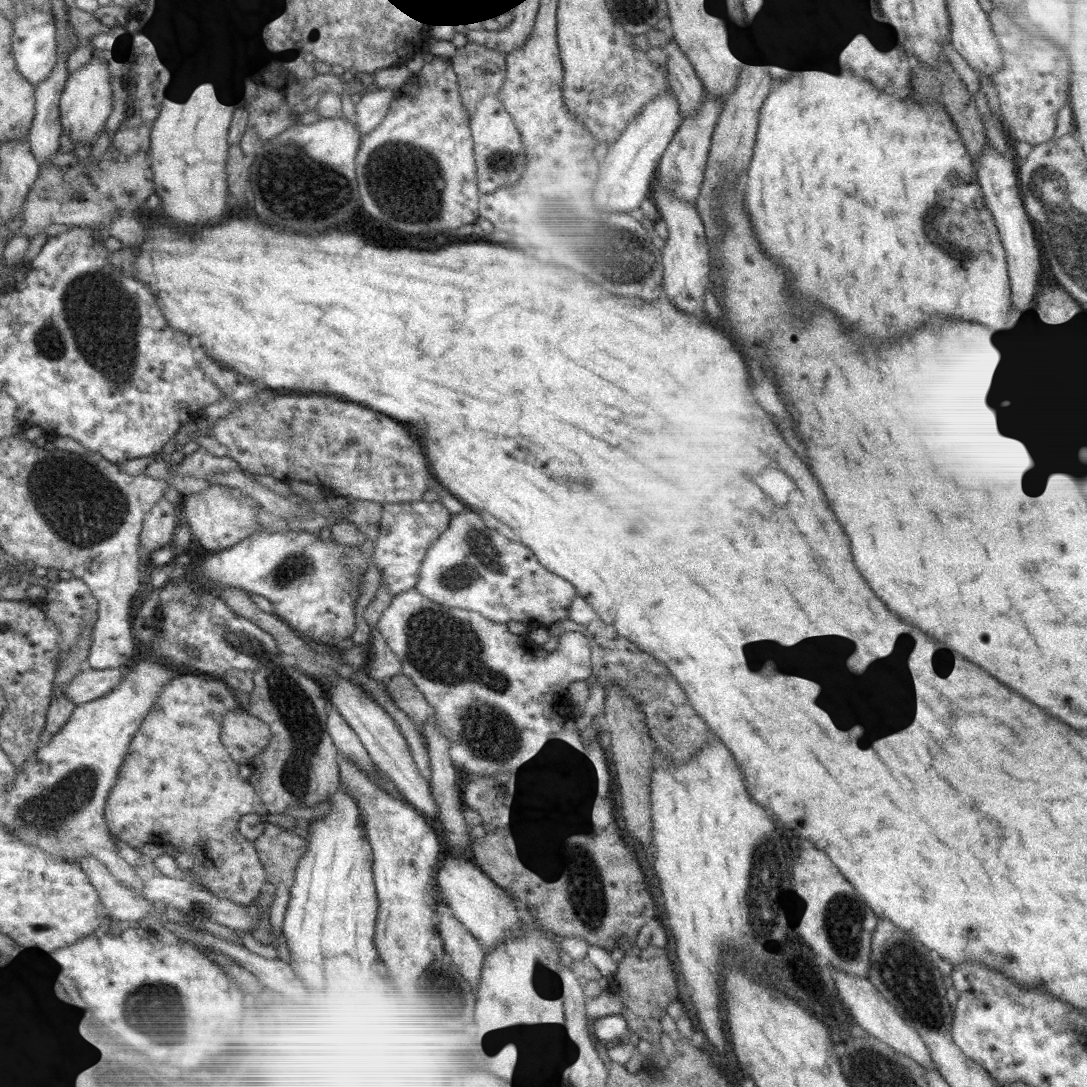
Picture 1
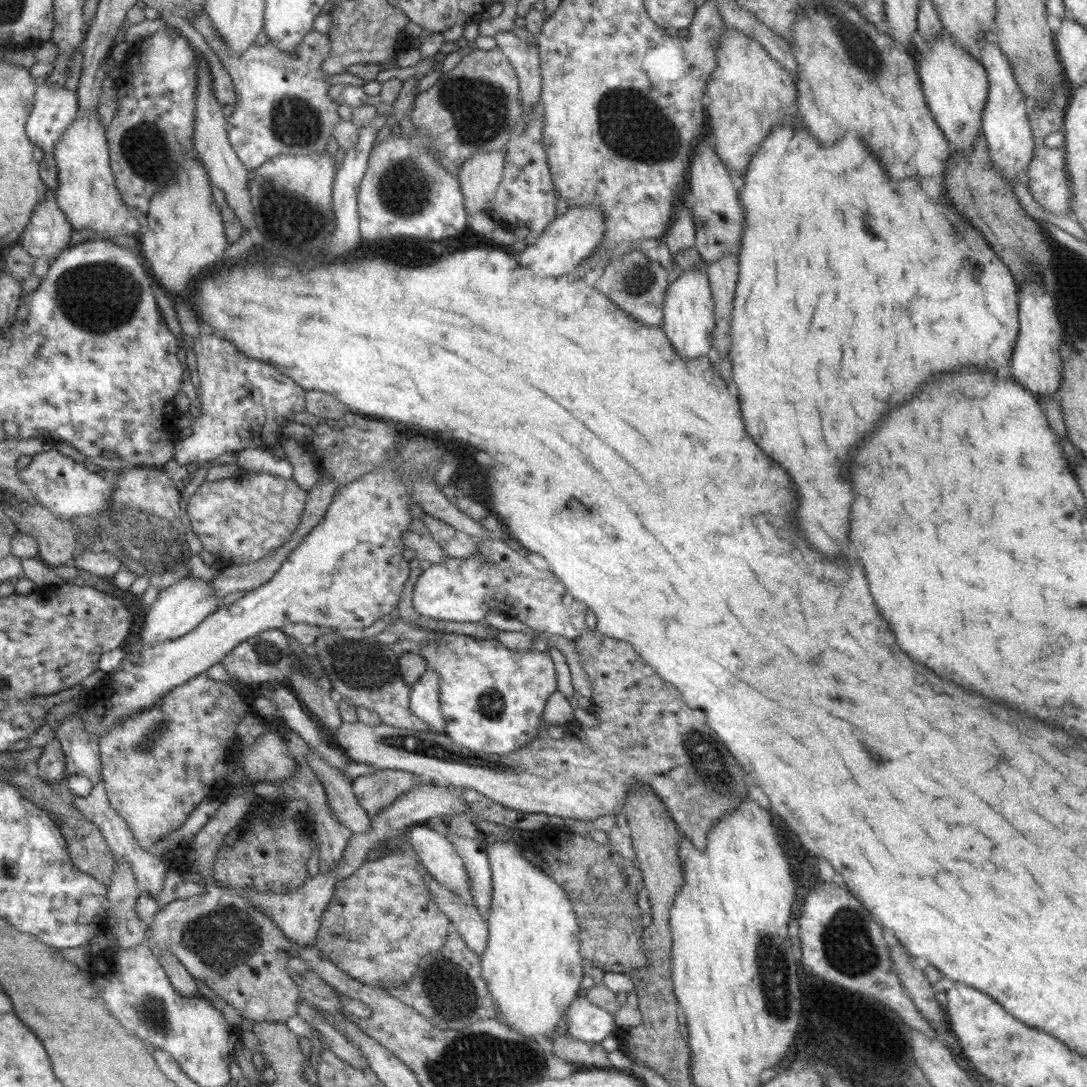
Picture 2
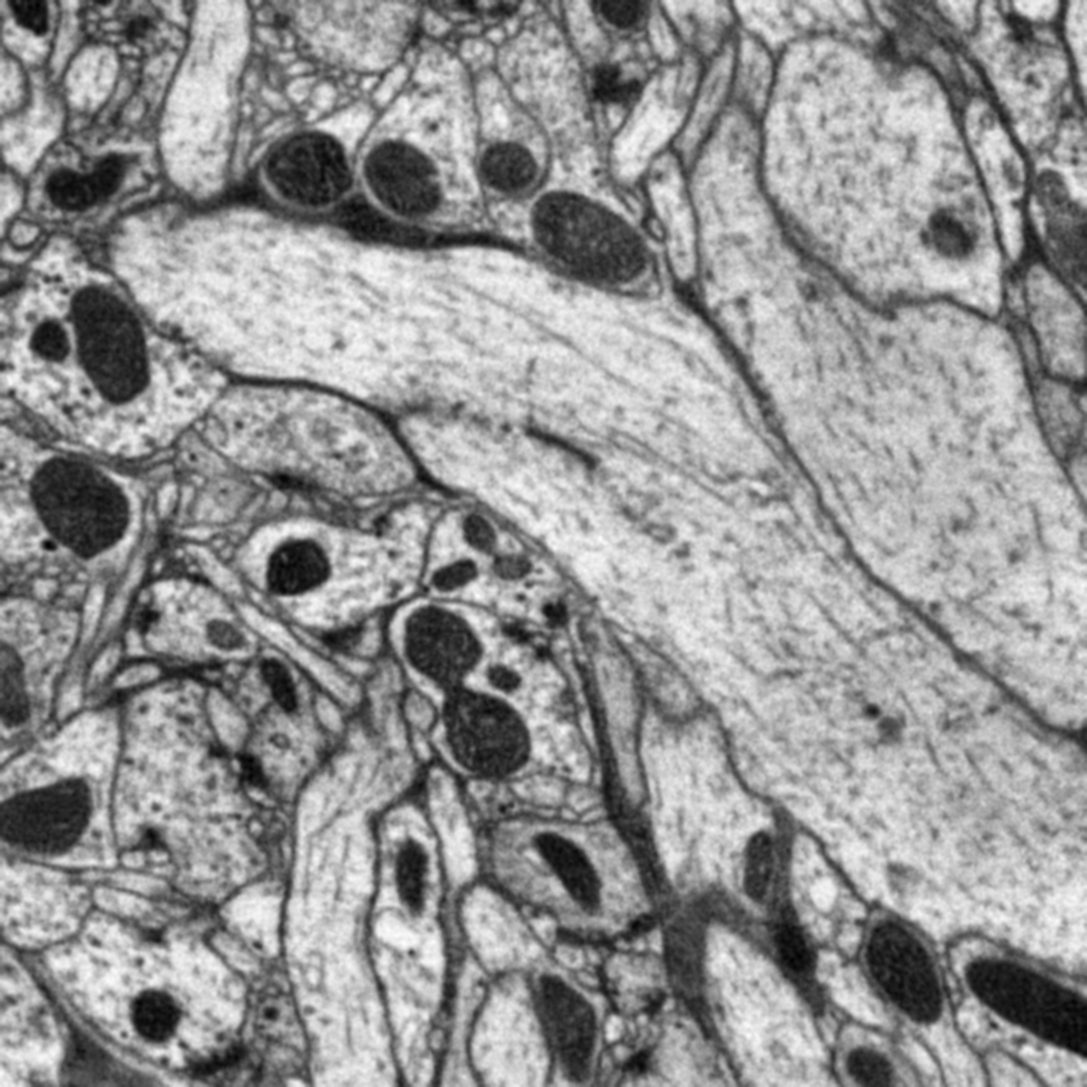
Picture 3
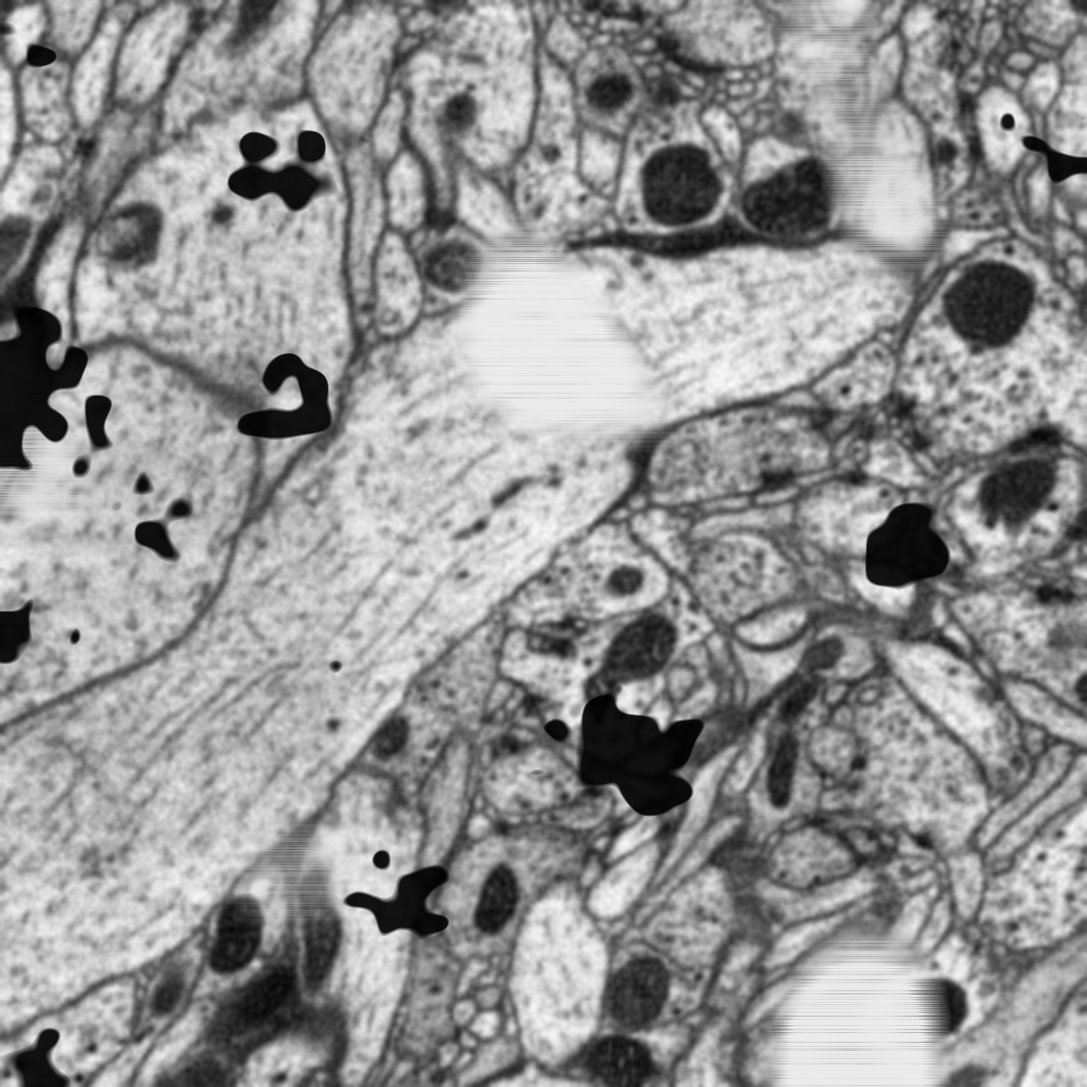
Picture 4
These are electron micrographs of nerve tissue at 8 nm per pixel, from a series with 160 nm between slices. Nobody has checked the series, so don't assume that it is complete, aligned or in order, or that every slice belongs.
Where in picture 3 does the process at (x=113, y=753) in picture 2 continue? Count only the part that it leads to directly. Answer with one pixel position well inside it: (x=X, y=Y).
(x=173, y=783)

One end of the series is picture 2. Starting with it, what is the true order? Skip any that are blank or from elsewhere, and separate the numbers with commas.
2, 4, 1, 3

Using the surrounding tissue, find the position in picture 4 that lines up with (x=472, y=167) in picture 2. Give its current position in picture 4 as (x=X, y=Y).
(x=614, y=167)

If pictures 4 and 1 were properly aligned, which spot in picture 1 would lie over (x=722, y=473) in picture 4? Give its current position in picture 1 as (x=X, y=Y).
(x=364, y=473)

